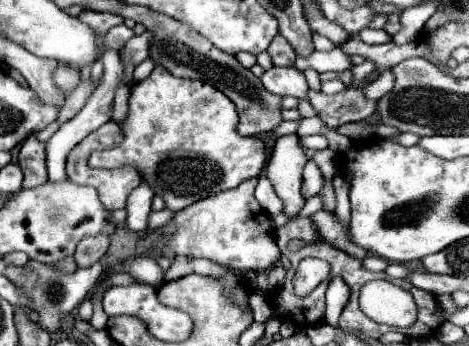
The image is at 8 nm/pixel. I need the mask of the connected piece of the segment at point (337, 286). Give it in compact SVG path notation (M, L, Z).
M332 278L326 290L326 318L324 318L330 326L338 324L338 316L346 306L348 296L350 296L350 288L346 286L346 282L342 278Z

